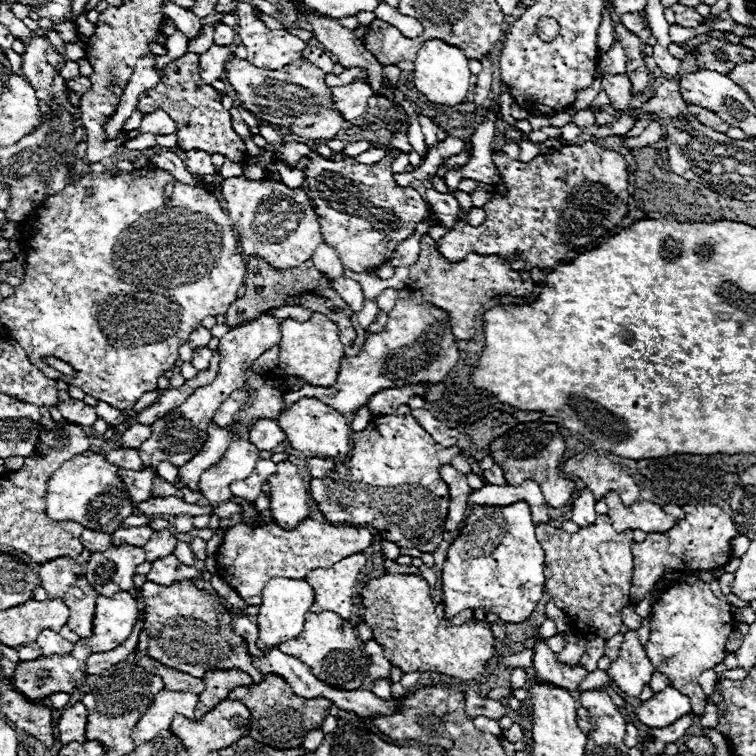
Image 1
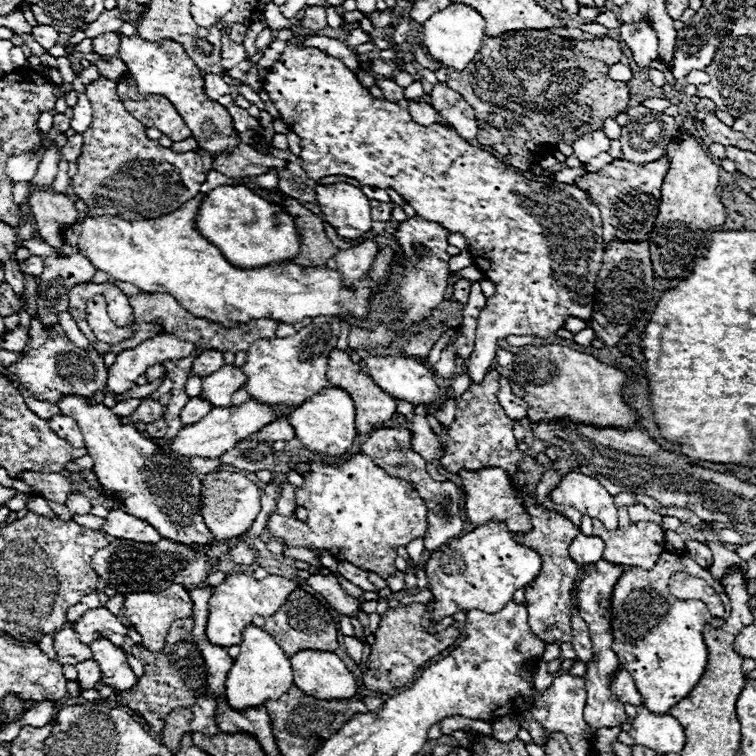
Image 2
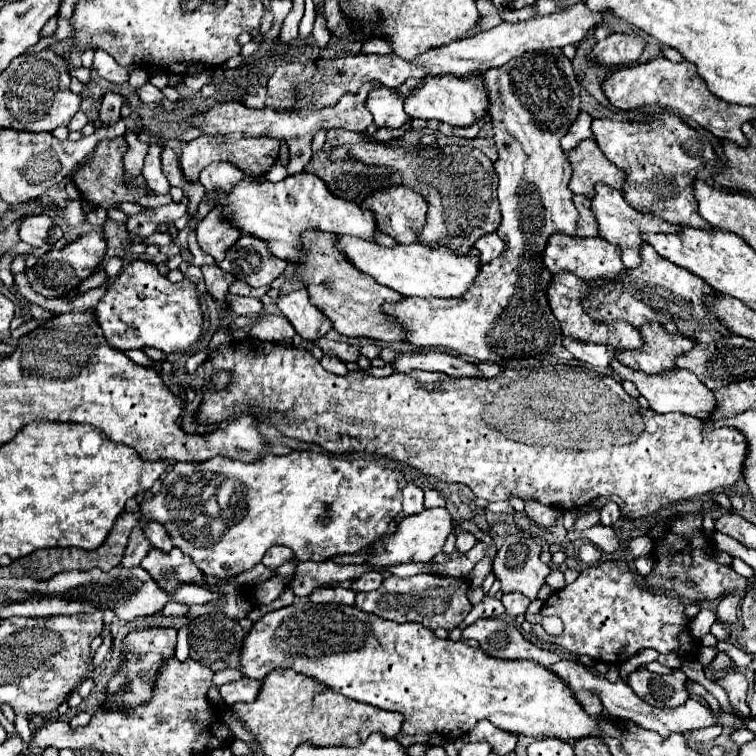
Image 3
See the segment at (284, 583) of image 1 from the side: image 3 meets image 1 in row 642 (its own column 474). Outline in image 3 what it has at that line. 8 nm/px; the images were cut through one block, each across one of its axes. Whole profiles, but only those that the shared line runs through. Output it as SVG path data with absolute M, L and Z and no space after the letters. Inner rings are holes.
M336 236L336 248L350 260L354 268L372 276L378 284L396 290L402 296L418 296L418 298L458 298L468 292L478 276L478 258L476 256L458 256L446 248L432 248L422 242L414 244L396 244L396 246L380 246L370 240L352 238L352 236Z

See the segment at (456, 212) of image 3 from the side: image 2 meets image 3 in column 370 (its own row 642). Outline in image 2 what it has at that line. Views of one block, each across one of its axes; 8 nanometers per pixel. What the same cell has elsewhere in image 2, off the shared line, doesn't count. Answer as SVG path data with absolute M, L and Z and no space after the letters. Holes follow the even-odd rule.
M172 584L162 592L134 592L128 594L124 600L124 616L128 618L132 628L140 632L142 644L148 646L148 650L162 650L172 622L188 618L190 614L192 614L192 600L188 596L188 590L180 584Z

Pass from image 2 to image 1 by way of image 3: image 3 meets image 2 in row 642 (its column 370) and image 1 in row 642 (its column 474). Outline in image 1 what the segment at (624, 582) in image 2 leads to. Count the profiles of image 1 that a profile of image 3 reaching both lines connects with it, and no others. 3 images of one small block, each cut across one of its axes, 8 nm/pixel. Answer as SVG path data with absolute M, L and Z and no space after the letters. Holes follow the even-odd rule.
M676 584L662 592L652 606L650 640L646 644L646 654L652 666L658 672L666 674L676 690L692 698L692 714L696 716L702 716L706 706L706 694L698 686L698 676L724 660L724 642L732 626L732 606L718 600L706 584Z

